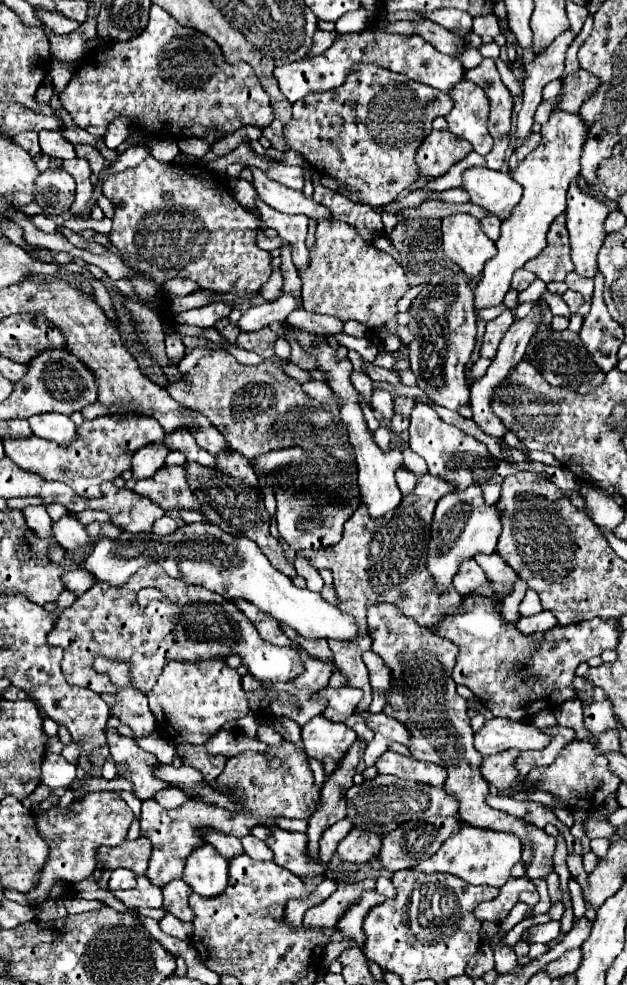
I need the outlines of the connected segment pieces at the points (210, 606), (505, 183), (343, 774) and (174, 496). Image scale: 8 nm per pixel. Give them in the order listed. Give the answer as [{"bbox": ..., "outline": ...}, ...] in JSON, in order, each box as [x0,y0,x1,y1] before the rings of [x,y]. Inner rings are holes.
[{"bbox":[48,564,304,694],"outline":[[[156,564],[140,568],[128,584],[116,588],[106,582],[96,582],[60,614],[56,626],[48,634],[48,642],[64,648],[62,672],[68,684],[84,686],[98,694],[118,692],[108,674],[94,670],[94,656],[98,654],[114,662],[132,664],[132,684],[144,694],[152,690],[152,684],[156,684],[168,660],[206,660],[212,656],[240,654],[244,658],[242,664],[260,682],[288,682],[304,672],[298,652],[294,648],[280,648],[264,642],[234,602],[206,588],[174,580]],[[144,586],[162,588],[166,598],[152,600],[140,608],[138,590]]]},{"bbox":[464,168,522,220],"outline":[[[470,168],[464,172],[464,190],[472,202],[488,210],[500,220],[510,218],[512,210],[520,202],[522,186],[506,172],[492,172],[490,168]]]},{"bbox":[308,740,360,856],"outline":[[[360,740],[352,744],[352,748],[346,752],[340,768],[324,782],[322,788],[322,808],[314,812],[314,816],[308,820],[308,852],[312,856],[318,856],[318,840],[324,832],[324,828],[330,828],[334,822],[346,816],[346,790],[352,786],[352,778],[356,774],[356,766],[360,760]]]},{"bbox":[134,464,200,510],"outline":[[[168,464],[160,466],[160,470],[156,470],[152,478],[138,480],[134,492],[150,498],[164,510],[174,508],[200,510],[200,504],[196,504],[196,496],[192,496],[192,490],[188,488],[186,472],[182,466],[168,466]]]}]

